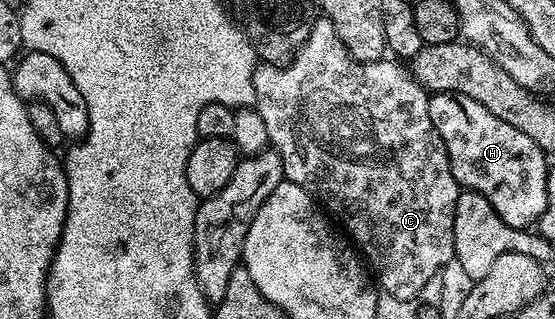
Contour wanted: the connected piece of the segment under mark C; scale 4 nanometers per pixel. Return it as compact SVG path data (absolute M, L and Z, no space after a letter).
M318 18L310 30L308 41L302 45L296 57L292 59L292 63L283 66L261 63L257 67L254 76L254 90L256 91L254 109L261 115L262 121L266 122L269 145L282 158L284 179L305 188L313 198L319 201L335 217L338 224L338 219L340 219L341 225L339 224L339 227L354 241L355 247L362 253L363 259L367 261L371 271L374 273L375 283L387 295L394 298L402 298L403 300L415 301L417 299L416 295L431 280L433 283L439 277L446 264L450 263L455 257L455 203L458 202L462 189L452 173L450 158L446 154L446 146L442 142L434 122L430 122L430 106L428 105L430 93L428 89L423 88L412 77L411 71L407 67L402 68L401 66L403 66L401 63L392 58L381 58L372 64L363 64L360 60L355 60L346 50L342 38L338 38L338 30L334 30L332 23L327 18Z

